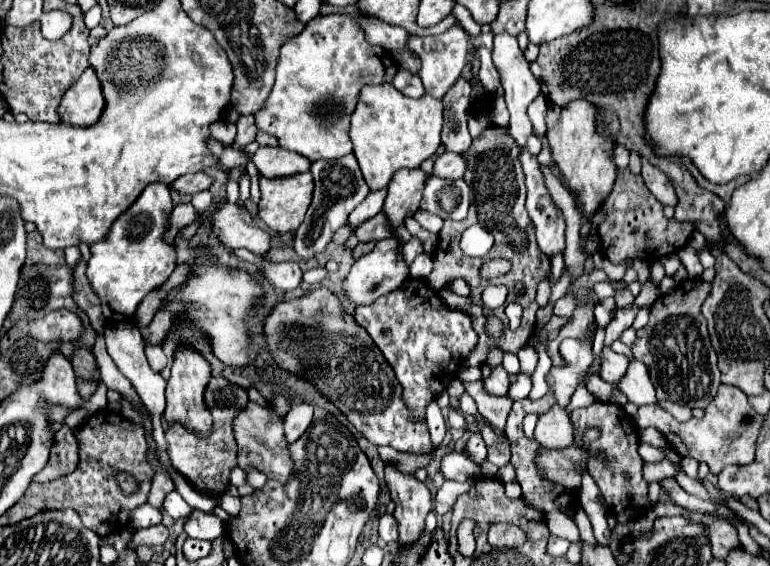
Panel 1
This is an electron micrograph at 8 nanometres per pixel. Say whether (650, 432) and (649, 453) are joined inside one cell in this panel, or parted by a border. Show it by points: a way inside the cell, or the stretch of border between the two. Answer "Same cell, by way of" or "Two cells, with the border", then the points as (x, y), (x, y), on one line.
Two cells, with the border (641, 443), (650, 444), (651, 446), (656, 446), (657, 448), (664, 448), (664, 446), (667, 446)

